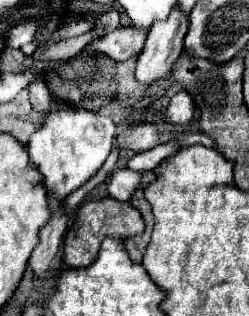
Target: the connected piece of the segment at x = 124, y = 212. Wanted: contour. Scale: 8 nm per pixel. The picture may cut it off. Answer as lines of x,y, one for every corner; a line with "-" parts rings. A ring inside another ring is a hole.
111,196
101,200
89,200
77,210
77,218
71,226
71,230
65,232
63,238
63,262
71,268
83,268
93,262
97,256
97,250
101,246
101,238
131,238
135,234
141,234
145,230
141,214
129,206
129,202
119,202

